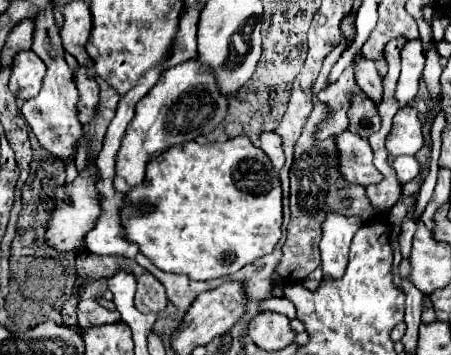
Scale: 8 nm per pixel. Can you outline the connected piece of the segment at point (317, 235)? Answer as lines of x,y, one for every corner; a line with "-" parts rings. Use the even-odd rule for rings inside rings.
333,48
329,52
329,56
325,58
321,74
319,74
317,82
313,84
313,112
303,128
301,138
295,144
295,160
291,166
291,222
287,226
287,242
283,246
283,258
281,258
279,268
277,268
279,276
287,282
301,282
315,268
321,266
319,240
321,240
321,224
327,218
327,212
335,212
335,214
343,214
343,216
357,216
357,218
371,218
375,214
375,210
371,208
371,204
367,200
363,186
351,184
351,186
339,188
341,172
339,172
339,150
335,144
335,136
329,136
325,140
315,138
321,120
329,118
329,114
331,114
327,104
319,102
317,94
321,90
329,88
331,68
335,66
335,62
339,60
341,54
343,52
337,52
337,48
-
347,196
351,196
351,208
345,208
341,204
341,200

